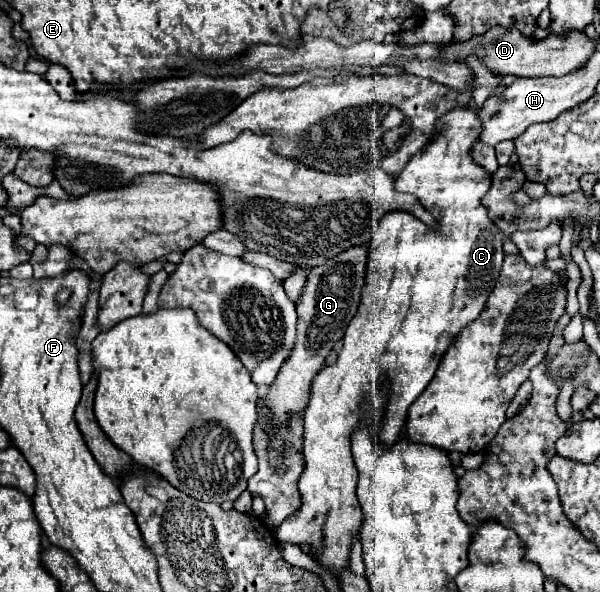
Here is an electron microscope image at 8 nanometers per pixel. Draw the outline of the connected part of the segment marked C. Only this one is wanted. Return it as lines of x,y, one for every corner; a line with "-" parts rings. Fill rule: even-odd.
458,106
444,114
440,120
448,120
422,152
414,154
404,170
396,176
394,188
398,192
416,194
421,204
438,222
438,228
430,228
412,214
403,211
389,212
378,224
376,236
369,244
369,256
365,285
361,293
356,316
350,320
344,334
344,348
338,362
324,366
314,378
312,398
304,410
304,472
298,480
300,508
278,526
278,540
296,546
308,546
312,558
326,568
332,576
350,564
350,546
362,526
362,510
356,498
356,466
350,452
350,436
358,430
362,420
364,396
374,394
380,378
388,380
390,398
384,408
384,422
380,426
380,440
384,444
396,444
406,422
408,406
424,392
434,378
434,372
454,344
454,338
474,322
486,306
486,300
502,270
502,236
500,230
488,218
488,210
482,204
484,194
492,186
492,174
486,172
472,158
472,148
480,140
482,122
474,110

